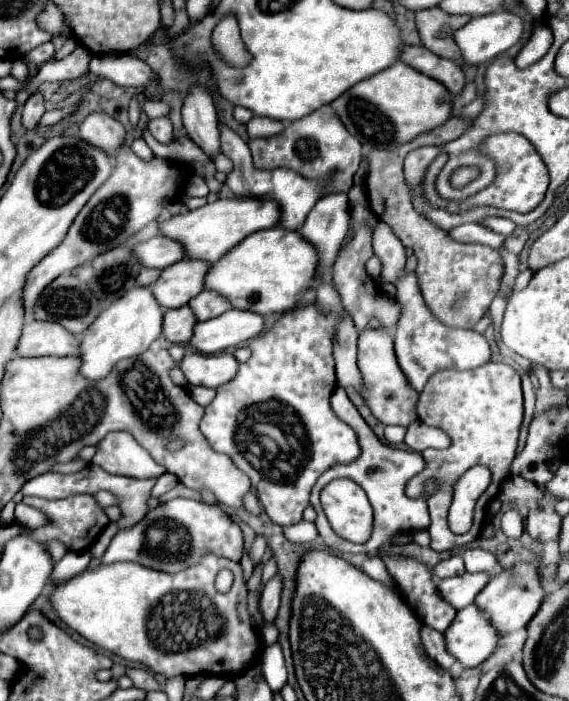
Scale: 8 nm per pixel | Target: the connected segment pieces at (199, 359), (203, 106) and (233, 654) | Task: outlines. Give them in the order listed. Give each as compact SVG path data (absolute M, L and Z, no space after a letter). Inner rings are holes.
M187 353L181 361L181 371L187 377L189 385L203 387L219 387L237 375L237 359L231 353L203 355L203 353Z
M197 85L187 95L183 103L183 125L187 135L209 157L209 161L215 161L215 157L221 153L219 125L213 99L205 87Z
M205 555L199 565L175 575L153 571L149 567L141 567L139 563L101 563L91 571L87 569L81 575L67 579L65 583L53 585L49 601L57 611L57 617L83 639L105 651L111 651L113 655L119 655L125 661L141 663L155 673L163 673L167 679L175 675L189 677L197 673L233 677L251 667L263 649L259 633L249 623L243 569L239 563L217 555ZM221 569L229 569L235 575L233 587L225 595L215 589L215 577Z

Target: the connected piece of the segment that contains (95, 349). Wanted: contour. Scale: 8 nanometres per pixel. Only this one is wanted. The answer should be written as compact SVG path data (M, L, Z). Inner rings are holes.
M133 287L121 299L111 303L95 323L83 333L81 341L81 375L87 379L103 379L113 365L125 357L137 357L163 333L163 309L149 287Z

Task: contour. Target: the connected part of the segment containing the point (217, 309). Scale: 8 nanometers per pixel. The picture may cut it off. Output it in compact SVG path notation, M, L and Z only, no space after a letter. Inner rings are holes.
M205 289L195 299L189 301L189 307L193 309L193 313L199 321L207 321L207 319L213 319L213 317L225 313L227 309L231 309L231 303L223 295L217 295L215 291Z

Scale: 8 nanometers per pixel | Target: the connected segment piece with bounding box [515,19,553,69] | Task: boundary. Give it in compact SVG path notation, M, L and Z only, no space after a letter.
M539 19L535 21L535 29L533 29L533 35L531 39L527 41L527 45L519 51L519 55L515 57L515 65L519 69L525 69L533 63L537 63L551 47L553 43L553 33L549 29L549 25L545 23L545 19Z

